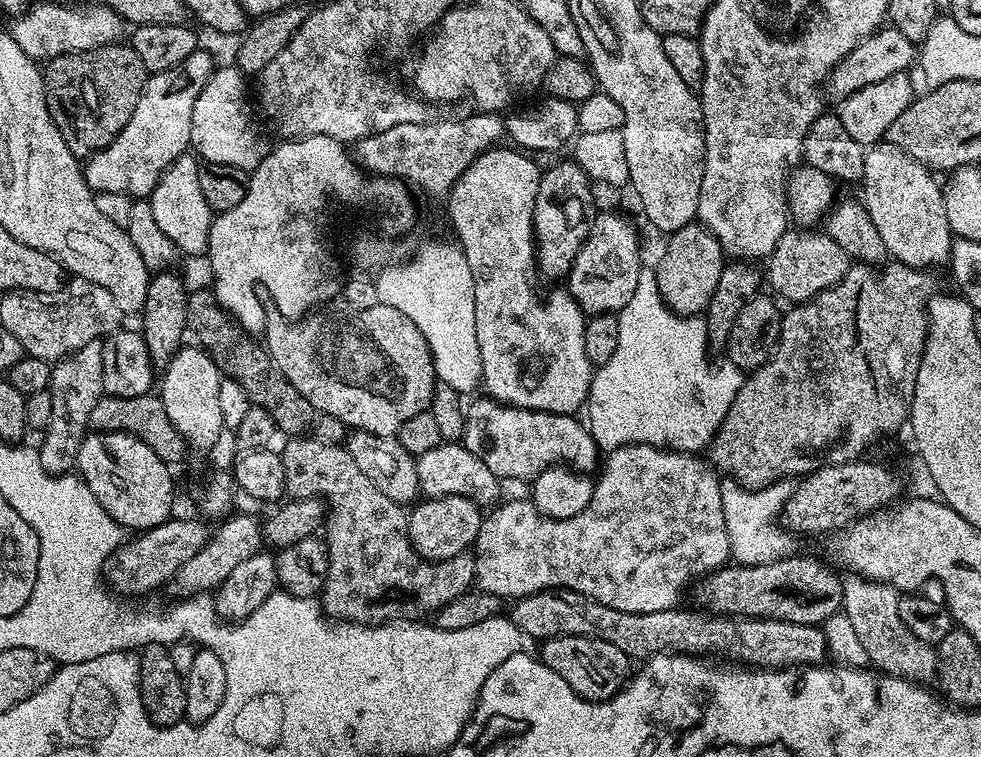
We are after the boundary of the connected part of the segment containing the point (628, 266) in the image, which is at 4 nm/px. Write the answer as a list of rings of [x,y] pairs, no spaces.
[[[600,210],[593,218],[589,236],[568,272],[566,291],[588,316],[597,316],[603,312],[618,313],[633,297],[641,269],[640,236],[635,226],[616,212]]]

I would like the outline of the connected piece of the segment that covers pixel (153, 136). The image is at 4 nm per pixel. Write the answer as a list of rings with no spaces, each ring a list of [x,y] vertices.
[[[198,50],[178,66],[149,75],[130,122],[126,122],[110,146],[87,157],[83,165],[84,177],[93,193],[121,192],[133,198],[151,197],[164,171],[189,151],[194,102],[198,102],[198,94],[202,94],[213,71],[211,54]]]

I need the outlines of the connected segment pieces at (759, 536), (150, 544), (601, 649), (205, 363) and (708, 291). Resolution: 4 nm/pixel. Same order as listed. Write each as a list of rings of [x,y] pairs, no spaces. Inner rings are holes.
[[[732,477],[721,479],[719,493],[722,494],[722,514],[726,521],[727,536],[731,540],[729,555],[737,565],[766,565],[793,551],[791,533],[777,521],[792,490],[793,485],[789,481],[776,481],[770,487],[749,489],[742,487]]]
[[[170,518],[162,522],[156,528],[149,528],[143,534],[136,534],[133,538],[125,539],[124,543],[116,549],[108,558],[106,565],[106,580],[109,585],[121,597],[133,598],[140,596],[143,592],[152,592],[155,588],[163,589],[168,581],[176,575],[176,571],[202,546],[206,546],[210,535],[210,528],[203,524],[205,521],[200,520],[176,520]]]
[[[555,636],[539,645],[538,656],[546,667],[558,674],[558,678],[564,679],[574,694],[584,700],[608,700],[618,695],[630,679],[629,656],[622,654],[618,646],[610,646],[610,642],[602,642],[598,638]]]
[[[181,347],[180,352],[174,354],[172,361],[162,370],[158,395],[162,406],[166,406],[166,414],[170,417],[170,422],[174,422],[174,428],[178,430],[178,434],[182,434],[189,449],[212,448],[219,442],[220,435],[225,435],[226,432],[218,398],[218,386],[222,377],[218,366],[203,348],[188,347]]]
[[[699,222],[682,226],[677,232],[671,233],[667,240],[668,245],[665,246],[660,261],[654,264],[661,298],[664,300],[664,305],[677,315],[699,317],[701,314],[707,313],[710,298],[714,298],[714,289],[718,287],[718,278],[722,278],[722,270],[726,263],[722,246],[714,238],[714,234],[710,234],[710,230],[706,230],[703,224]]]

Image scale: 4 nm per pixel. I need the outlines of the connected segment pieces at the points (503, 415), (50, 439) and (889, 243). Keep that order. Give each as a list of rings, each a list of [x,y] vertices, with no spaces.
[[[483,399],[467,405],[462,443],[466,450],[470,450],[470,454],[474,454],[474,458],[482,458],[482,462],[486,462],[486,466],[490,466],[492,473],[501,481],[532,482],[538,474],[553,466],[567,466],[585,474],[597,471],[602,460],[601,448],[589,429],[576,421],[575,415],[509,408],[499,400]]]
[[[99,340],[82,346],[82,350],[71,352],[52,364],[52,377],[48,390],[52,395],[54,410],[50,414],[50,422],[43,433],[44,441],[38,444],[42,470],[52,476],[63,476],[76,468],[76,455],[80,444],[89,431],[88,419],[94,406],[98,406],[100,397],[104,395],[102,386],[102,350]]]
[[[877,142],[864,153],[864,169],[858,181],[864,195],[860,195],[862,203],[889,257],[897,264],[932,270],[935,264],[951,261],[954,235],[946,218],[945,189],[936,185],[935,178],[924,164],[887,142]]]

